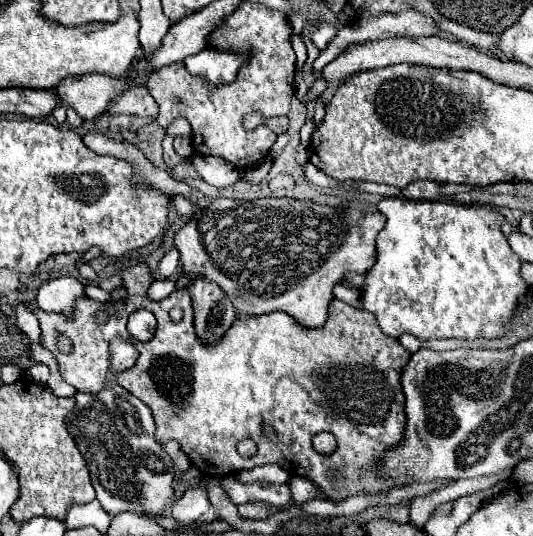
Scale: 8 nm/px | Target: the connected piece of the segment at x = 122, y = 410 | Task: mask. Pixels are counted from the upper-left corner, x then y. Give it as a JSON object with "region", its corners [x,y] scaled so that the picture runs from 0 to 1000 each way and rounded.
{"region":[[[206,711],[199,726],[191,726],[184,737],[165,737],[165,733],[143,733],[143,759],[139,767],[124,778],[124,793],[131,812],[139,815],[150,845],[158,849],[169,890],[180,912],[180,931],[191,938],[191,946],[203,953],[203,961],[218,965],[233,953],[255,957],[255,961],[274,961],[285,968],[296,968],[300,961],[319,961],[323,946],[330,942],[326,931],[326,864],[315,853],[315,845],[293,826],[289,819],[289,782],[281,763],[244,737],[236,726]]]}

